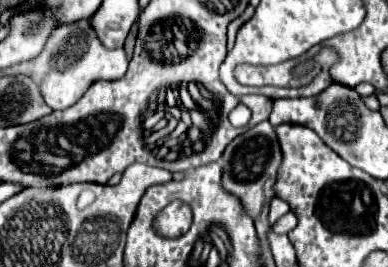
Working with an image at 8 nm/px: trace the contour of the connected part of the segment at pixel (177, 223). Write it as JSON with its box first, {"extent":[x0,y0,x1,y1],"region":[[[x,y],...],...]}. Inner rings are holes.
{"extent":[155,200,191,238],"region":[[[175,200],[167,208],[163,208],[163,212],[159,212],[159,216],[155,218],[155,228],[159,228],[159,236],[175,238],[187,232],[187,228],[191,226],[191,218],[191,208]]]}

